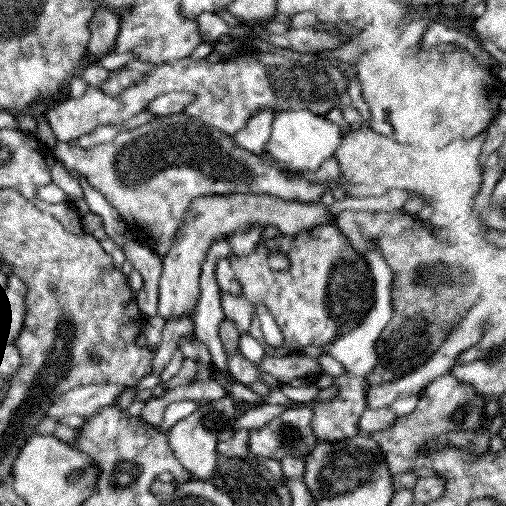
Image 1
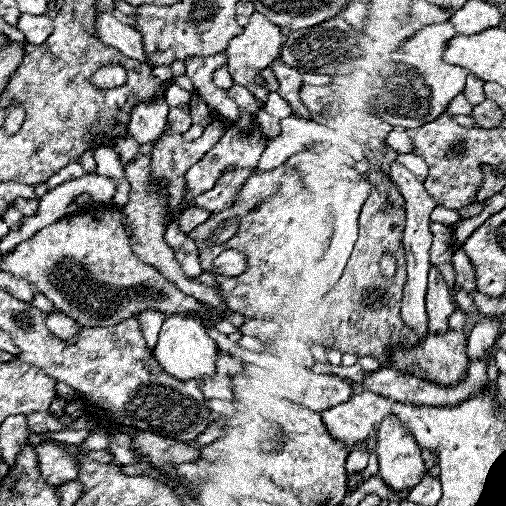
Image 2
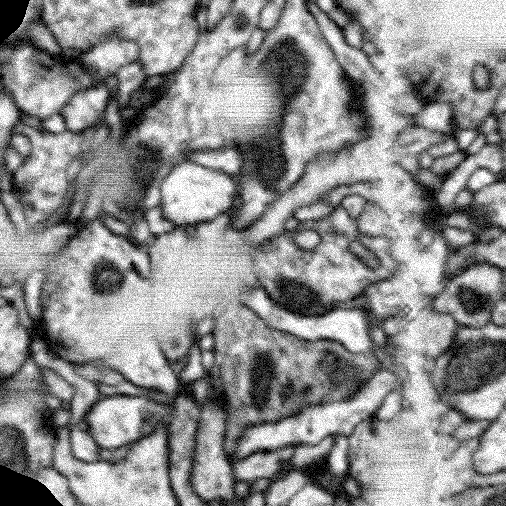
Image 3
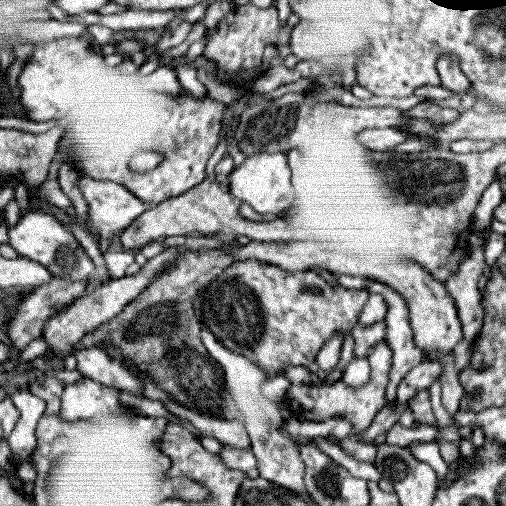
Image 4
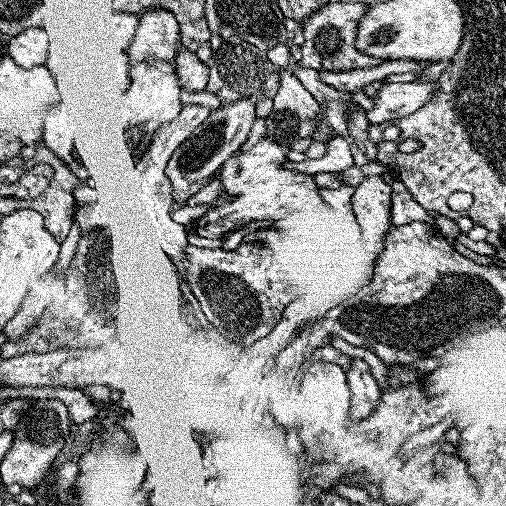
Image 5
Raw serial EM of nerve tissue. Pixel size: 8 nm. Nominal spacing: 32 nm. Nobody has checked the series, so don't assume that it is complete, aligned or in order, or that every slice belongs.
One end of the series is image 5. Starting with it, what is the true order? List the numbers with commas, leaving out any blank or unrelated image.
5, 4, 1, 3, 2

